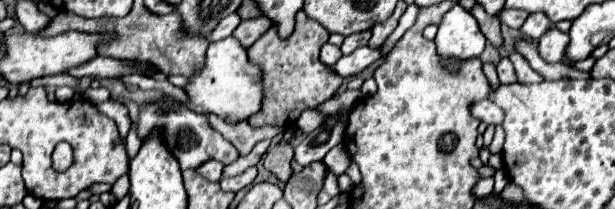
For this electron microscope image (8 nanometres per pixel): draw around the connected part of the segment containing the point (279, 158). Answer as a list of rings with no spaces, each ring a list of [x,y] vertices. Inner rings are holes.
[[[278,144],[278,146],[274,146],[274,148],[270,148],[266,152],[264,168],[270,170],[270,172],[274,172],[278,176],[278,180],[286,182],[290,178],[290,174],[292,174],[292,168],[290,168],[292,158],[294,158],[294,152],[292,152],[290,144],[286,144],[286,146]]]

